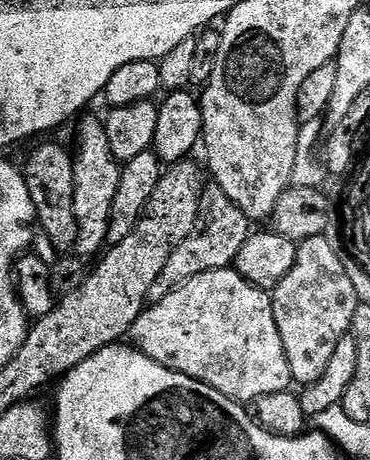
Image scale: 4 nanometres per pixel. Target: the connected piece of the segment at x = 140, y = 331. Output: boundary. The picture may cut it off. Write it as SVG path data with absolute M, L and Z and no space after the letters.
M233 266L196 274L196 278L184 282L184 286L172 290L172 294L153 301L140 318L136 318L129 339L137 351L158 364L204 382L243 406L253 405L256 398L264 398L266 394L285 392L292 384L288 354L284 354L284 342L280 342L280 330L276 330L271 293L249 284Z

